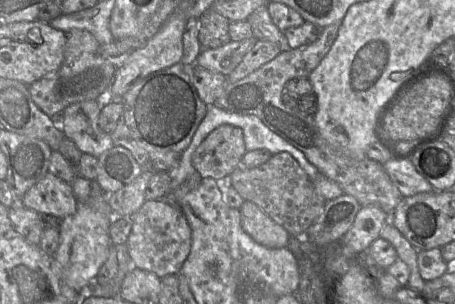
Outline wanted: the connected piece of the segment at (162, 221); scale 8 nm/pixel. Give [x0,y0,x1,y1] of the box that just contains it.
[126,199,192,278]

